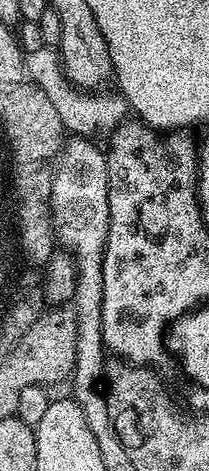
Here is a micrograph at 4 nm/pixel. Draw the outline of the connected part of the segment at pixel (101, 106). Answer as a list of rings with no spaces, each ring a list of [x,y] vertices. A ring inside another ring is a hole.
[[[44,47],[29,53],[26,56],[26,70],[29,79],[38,83],[44,94],[48,94],[52,106],[56,106],[56,114],[60,114],[63,129],[75,137],[109,137],[110,133],[127,119],[128,105],[121,95],[102,96],[106,94],[91,94],[73,87],[62,72],[62,61],[53,48]]]

